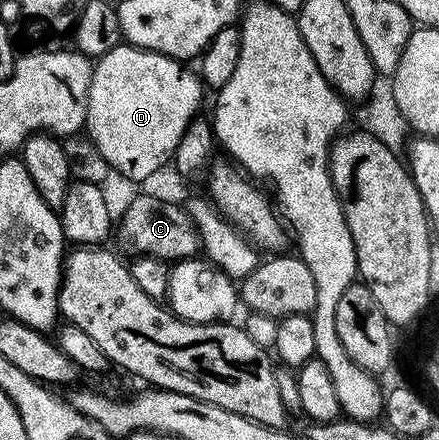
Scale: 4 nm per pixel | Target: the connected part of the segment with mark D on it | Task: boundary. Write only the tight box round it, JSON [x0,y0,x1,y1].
[85,45,205,179]

